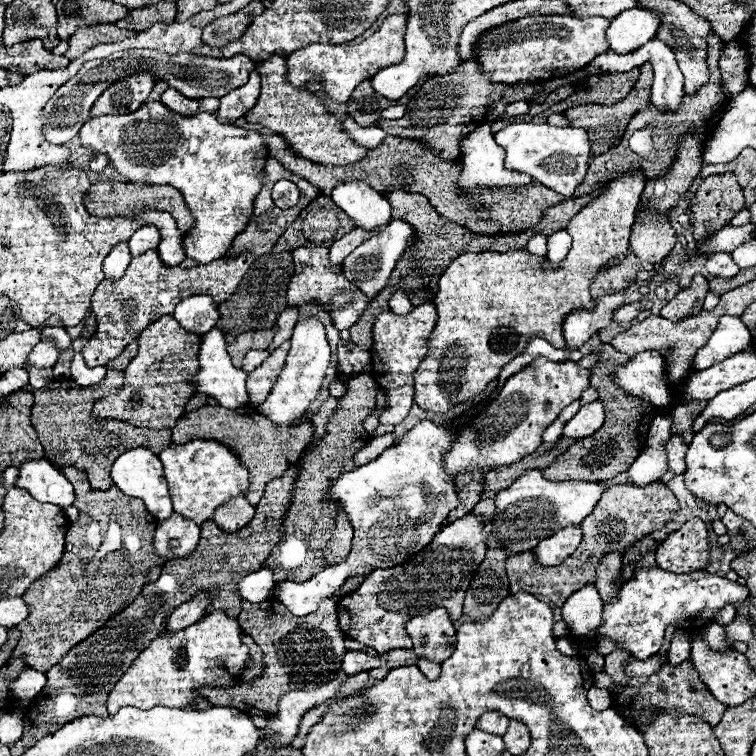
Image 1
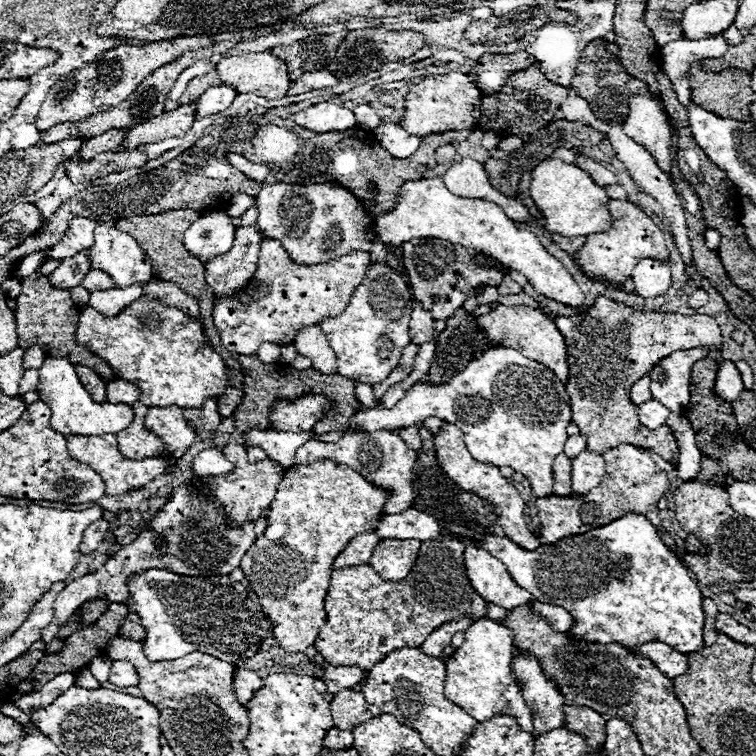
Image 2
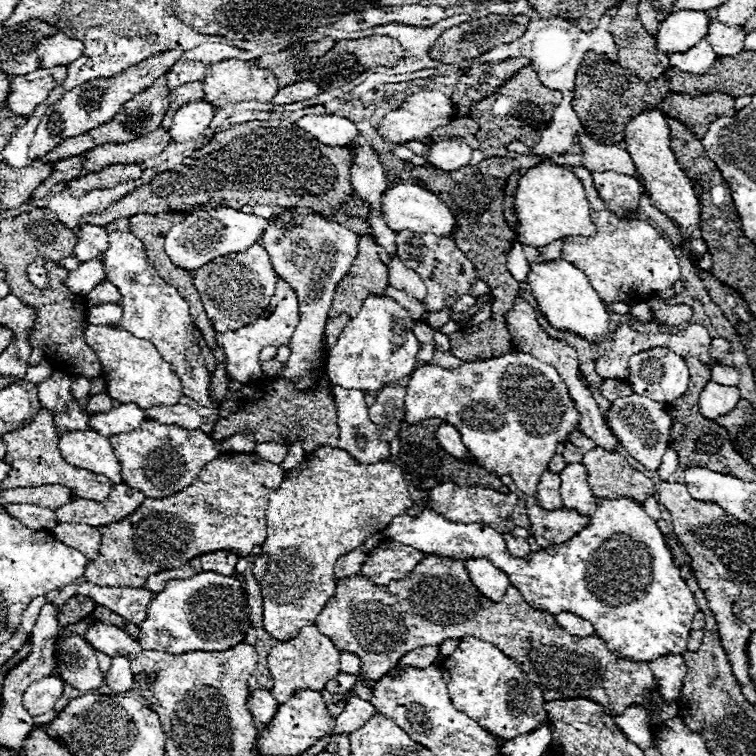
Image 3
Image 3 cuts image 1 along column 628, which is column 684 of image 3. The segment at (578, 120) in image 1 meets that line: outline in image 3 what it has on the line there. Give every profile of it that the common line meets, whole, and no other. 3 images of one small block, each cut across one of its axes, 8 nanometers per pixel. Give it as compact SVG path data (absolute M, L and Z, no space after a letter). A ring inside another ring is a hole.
M668 92L668 96L662 100L660 110L664 110L664 116L678 116L684 120L692 132L696 132L696 138L702 138L710 126L720 116L734 116L736 98L724 92L712 92L712 94L700 94L700 96L688 96L682 92Z

